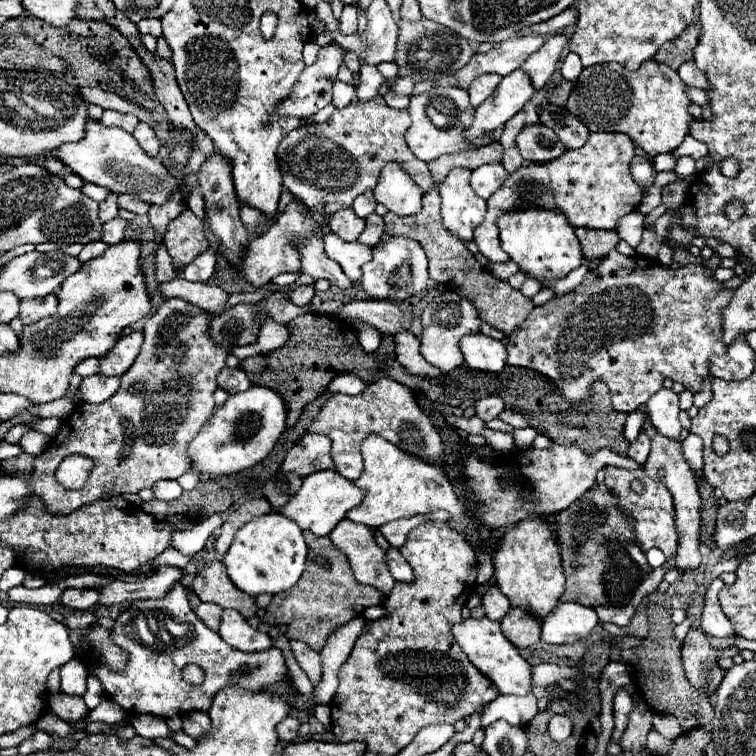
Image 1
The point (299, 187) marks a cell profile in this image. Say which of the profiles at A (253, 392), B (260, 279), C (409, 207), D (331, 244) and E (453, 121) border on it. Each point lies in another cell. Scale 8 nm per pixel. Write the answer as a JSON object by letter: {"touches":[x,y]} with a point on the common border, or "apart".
{"A":"apart","B":{"touches":[312,207]},"C":{"touches":[404,170]},"D":"apart","E":{"touches":[406,141]}}

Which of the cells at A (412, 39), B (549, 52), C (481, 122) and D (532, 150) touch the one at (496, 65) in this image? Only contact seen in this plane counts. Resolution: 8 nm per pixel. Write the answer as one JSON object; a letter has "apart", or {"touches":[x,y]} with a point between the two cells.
{"A":{"touches":[465,63]},"B":{"touches":[534,52]},"C":{"touches":[510,73]},"D":"apart"}

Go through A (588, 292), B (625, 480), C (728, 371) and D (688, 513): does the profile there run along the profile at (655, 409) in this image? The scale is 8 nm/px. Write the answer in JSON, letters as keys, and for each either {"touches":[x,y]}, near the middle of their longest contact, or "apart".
{"A":{"touches":[651,396]},"B":"apart","C":"apart","D":{"touches":[659,432]}}

